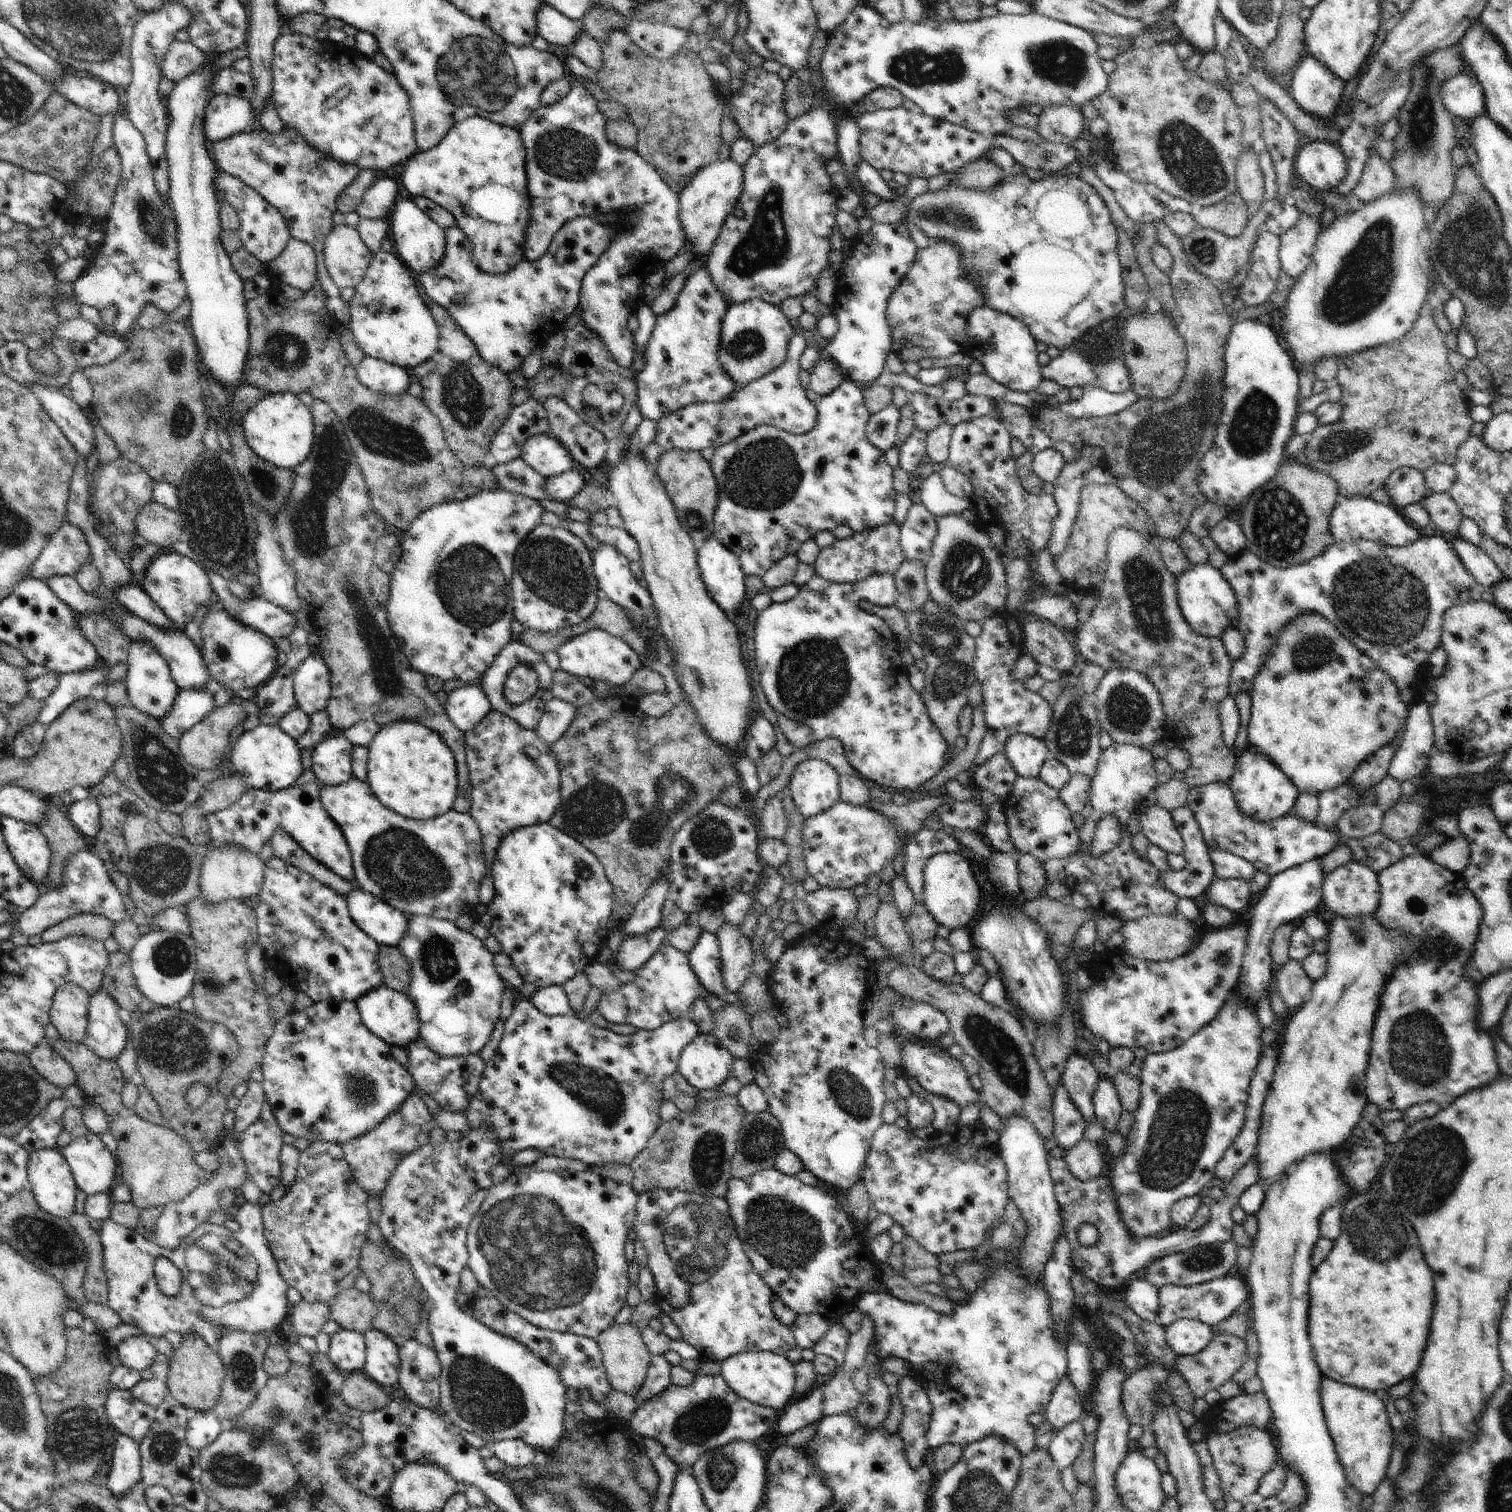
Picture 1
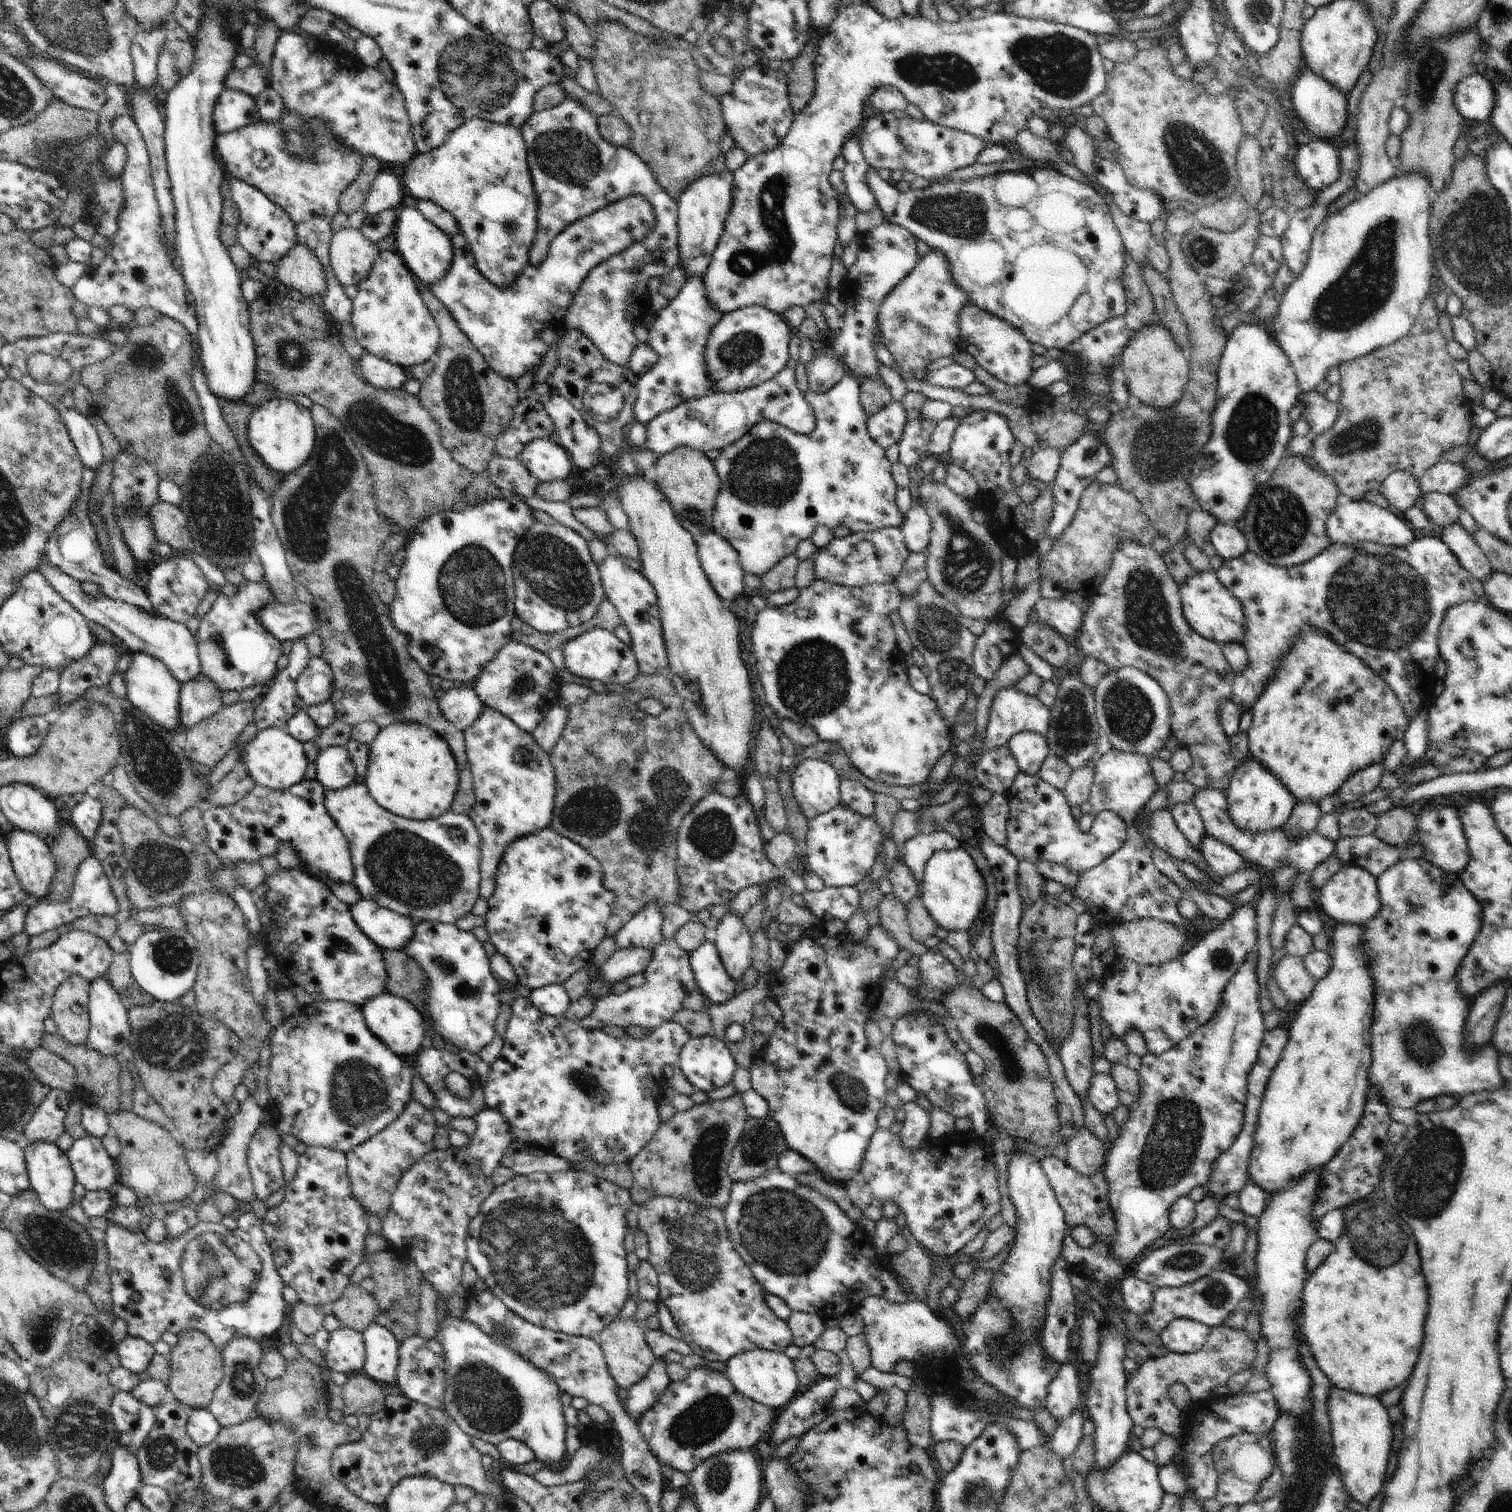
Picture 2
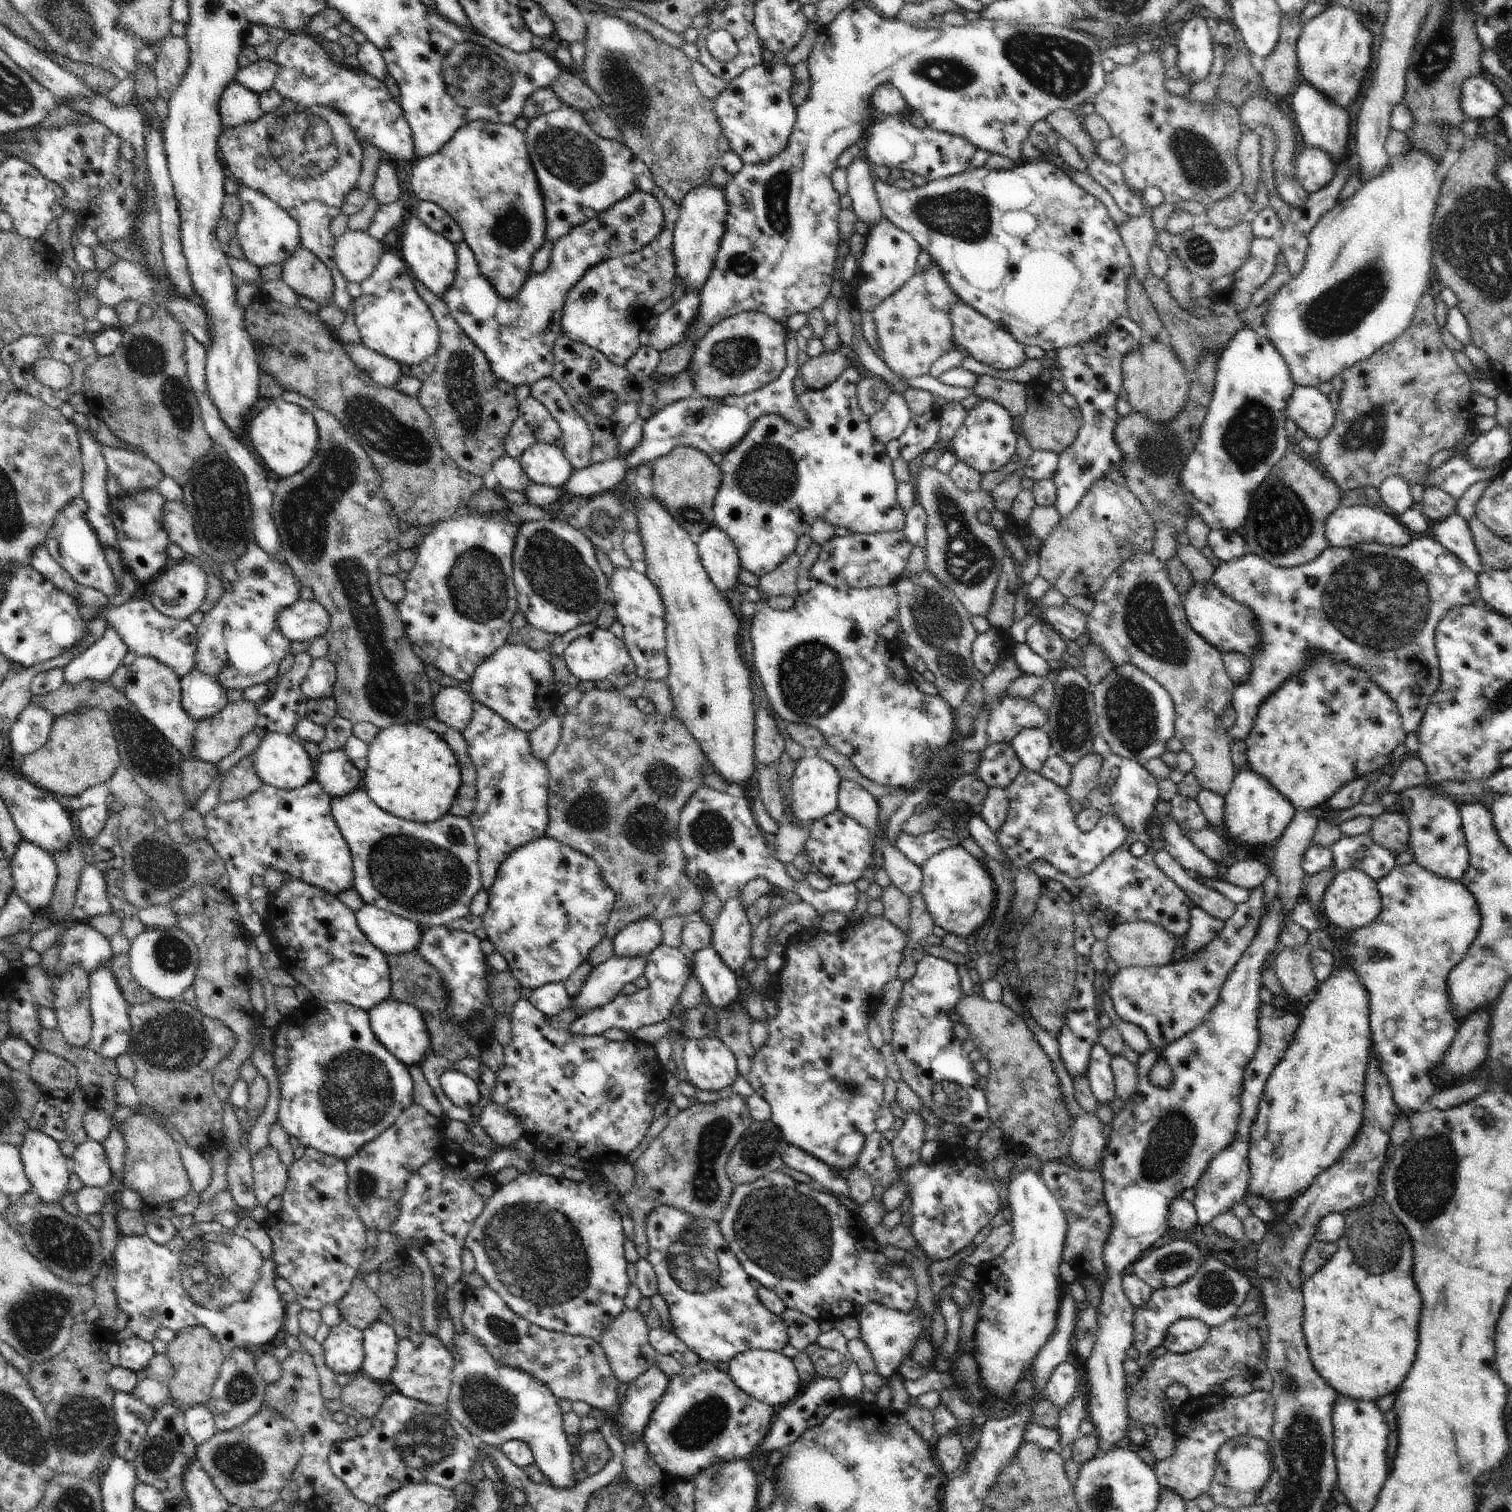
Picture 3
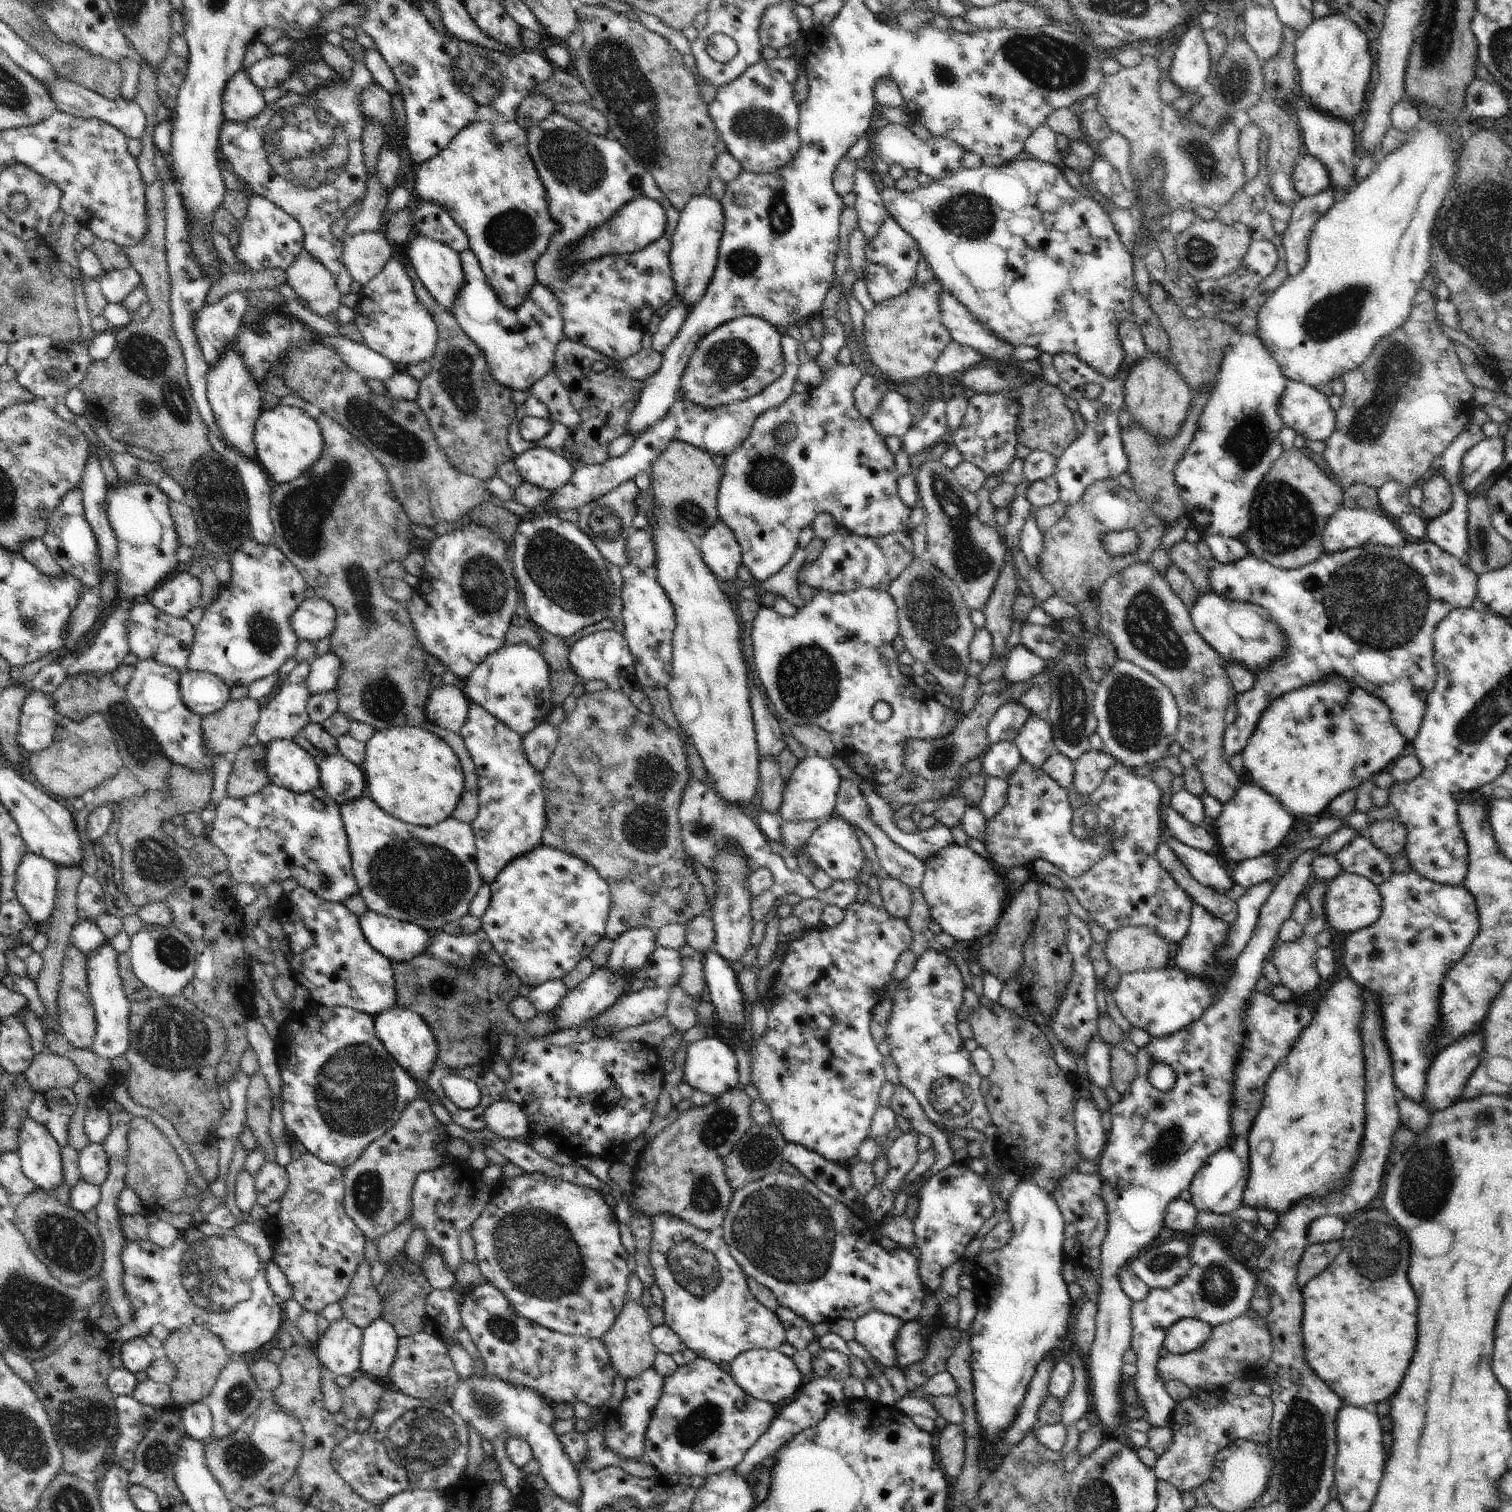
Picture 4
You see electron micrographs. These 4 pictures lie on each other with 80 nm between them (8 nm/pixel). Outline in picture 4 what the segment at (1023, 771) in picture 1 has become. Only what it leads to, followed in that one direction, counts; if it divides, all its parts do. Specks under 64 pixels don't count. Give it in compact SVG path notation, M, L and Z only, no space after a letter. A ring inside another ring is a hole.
M1032 714L1013 742L1022 759L1026 760L1028 764L1040 768L1053 755L1052 726L1040 715Z

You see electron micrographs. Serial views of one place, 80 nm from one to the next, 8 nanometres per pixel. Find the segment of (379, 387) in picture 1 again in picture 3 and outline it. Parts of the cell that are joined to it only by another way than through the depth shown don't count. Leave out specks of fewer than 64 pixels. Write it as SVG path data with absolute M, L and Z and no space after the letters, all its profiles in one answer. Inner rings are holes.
M344 343L343 346L356 368L367 374L378 387L395 387L406 373L406 369L398 362L366 348L364 344Z

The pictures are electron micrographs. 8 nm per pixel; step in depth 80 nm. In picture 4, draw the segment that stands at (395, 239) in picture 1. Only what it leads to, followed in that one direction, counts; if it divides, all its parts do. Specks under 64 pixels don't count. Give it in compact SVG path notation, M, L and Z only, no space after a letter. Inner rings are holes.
M412 232L406 254L406 258L412 264L412 268L416 270L416 275L430 292L430 295L442 308L446 308L448 312L452 313L458 290L464 284L464 272L459 253L451 250L450 246L438 242L438 240L432 240L428 236L420 236L420 234Z

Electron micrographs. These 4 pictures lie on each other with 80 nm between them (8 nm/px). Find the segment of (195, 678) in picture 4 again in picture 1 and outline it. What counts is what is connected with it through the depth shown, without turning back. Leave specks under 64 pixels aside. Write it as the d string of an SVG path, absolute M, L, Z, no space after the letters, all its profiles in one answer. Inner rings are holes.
M213 685L206 689L181 689L176 695L171 713L160 722L172 738L180 739L215 708Z

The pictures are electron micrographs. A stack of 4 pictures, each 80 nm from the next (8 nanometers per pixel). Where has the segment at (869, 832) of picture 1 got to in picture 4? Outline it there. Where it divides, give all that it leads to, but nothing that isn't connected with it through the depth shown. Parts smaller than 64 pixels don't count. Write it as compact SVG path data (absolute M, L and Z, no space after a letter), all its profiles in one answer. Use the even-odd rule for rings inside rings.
M830 816L822 819L822 824L814 830L814 834L810 836L802 852L834 881L856 880L864 866L865 855L858 836L856 836L852 824L849 824L842 816L840 818Z

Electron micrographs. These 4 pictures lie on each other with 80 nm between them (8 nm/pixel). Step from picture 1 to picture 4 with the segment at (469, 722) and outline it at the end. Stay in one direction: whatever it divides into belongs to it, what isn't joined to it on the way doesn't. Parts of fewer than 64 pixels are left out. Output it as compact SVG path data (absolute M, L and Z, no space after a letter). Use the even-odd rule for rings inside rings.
M444 684L432 688L426 704L426 716L432 724L460 733L468 718L470 703L461 686Z

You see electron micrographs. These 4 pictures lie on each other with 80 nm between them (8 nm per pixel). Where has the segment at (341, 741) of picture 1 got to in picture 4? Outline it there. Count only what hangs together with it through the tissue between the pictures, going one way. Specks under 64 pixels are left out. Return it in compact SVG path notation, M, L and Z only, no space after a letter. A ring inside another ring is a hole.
M338 751L319 758L320 786L338 804L348 804L365 794L363 770Z

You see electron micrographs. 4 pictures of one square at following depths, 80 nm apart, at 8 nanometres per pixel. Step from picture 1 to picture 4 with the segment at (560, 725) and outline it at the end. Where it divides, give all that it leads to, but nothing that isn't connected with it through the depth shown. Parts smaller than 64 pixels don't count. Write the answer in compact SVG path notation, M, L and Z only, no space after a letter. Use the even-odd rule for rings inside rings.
M542 722L522 738L522 746L532 768L544 773L550 756L555 752L558 742L558 728L550 722Z

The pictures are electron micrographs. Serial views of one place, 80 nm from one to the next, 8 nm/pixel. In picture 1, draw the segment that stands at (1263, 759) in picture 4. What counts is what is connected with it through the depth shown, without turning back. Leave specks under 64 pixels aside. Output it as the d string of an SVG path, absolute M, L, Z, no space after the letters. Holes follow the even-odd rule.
M1304 613L1288 623L1280 633L1277 644L1273 647L1265 660L1264 668L1253 680L1251 696L1251 716L1247 724L1248 746L1256 748L1259 753L1264 752L1272 763L1294 783L1300 793L1307 795L1318 795L1320 793L1337 789L1340 785L1346 785L1349 778L1356 772L1366 757L1376 754L1383 746L1391 743L1400 730L1405 730L1409 710L1401 699L1399 688L1392 682L1392 679L1377 664L1374 664L1366 653L1360 652L1331 622L1320 616L1318 613Z

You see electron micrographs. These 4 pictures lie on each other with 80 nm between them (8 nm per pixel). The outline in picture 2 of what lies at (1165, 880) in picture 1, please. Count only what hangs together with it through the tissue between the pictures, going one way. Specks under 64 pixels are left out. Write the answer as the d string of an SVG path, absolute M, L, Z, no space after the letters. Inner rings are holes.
M1189 801L1172 806L1169 812L1172 814L1179 832L1182 832L1186 836L1186 840L1190 842L1190 846L1200 850L1200 842L1204 840L1206 833L1196 806Z

